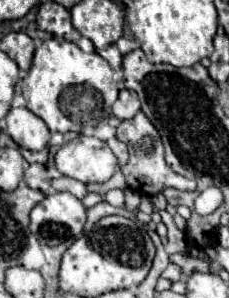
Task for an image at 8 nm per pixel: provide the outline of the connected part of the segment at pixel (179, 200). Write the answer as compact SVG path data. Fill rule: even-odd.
M164 189L162 195L164 195L166 201L168 201L170 205L174 205L174 207L186 205L186 207L194 209L194 197L196 197L198 193L180 193L180 191L174 191L174 189Z

